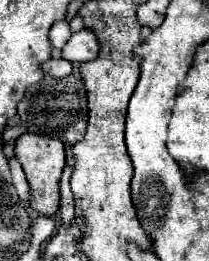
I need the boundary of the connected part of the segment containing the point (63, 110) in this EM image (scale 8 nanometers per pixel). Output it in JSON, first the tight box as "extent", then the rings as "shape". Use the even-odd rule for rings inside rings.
{"extent":[18,68,88,166],"shape":[[[74,68],[74,72],[70,76],[64,76],[64,78],[46,76],[46,80],[40,80],[40,84],[32,84],[32,88],[28,88],[24,100],[20,100],[20,104],[18,104],[18,116],[26,124],[28,132],[48,134],[54,138],[60,136],[60,140],[66,146],[66,164],[74,166],[76,160],[72,154],[72,144],[84,136],[86,122],[88,122],[86,90],[84,90],[84,82],[78,74],[78,68]]]}

